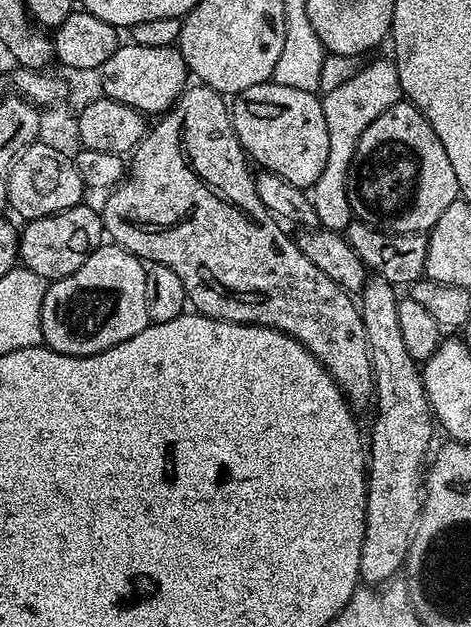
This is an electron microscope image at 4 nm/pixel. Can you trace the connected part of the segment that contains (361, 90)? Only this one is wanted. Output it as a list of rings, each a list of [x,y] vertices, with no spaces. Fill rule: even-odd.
[[[377,59],[373,63],[364,64],[357,73],[340,85],[337,89],[322,96],[322,112],[329,132],[329,157],[326,158],[325,169],[309,189],[310,199],[319,224],[324,230],[344,232],[353,221],[348,199],[348,177],[352,159],[356,153],[361,133],[393,104],[402,102],[400,74],[395,63],[390,59]]]

